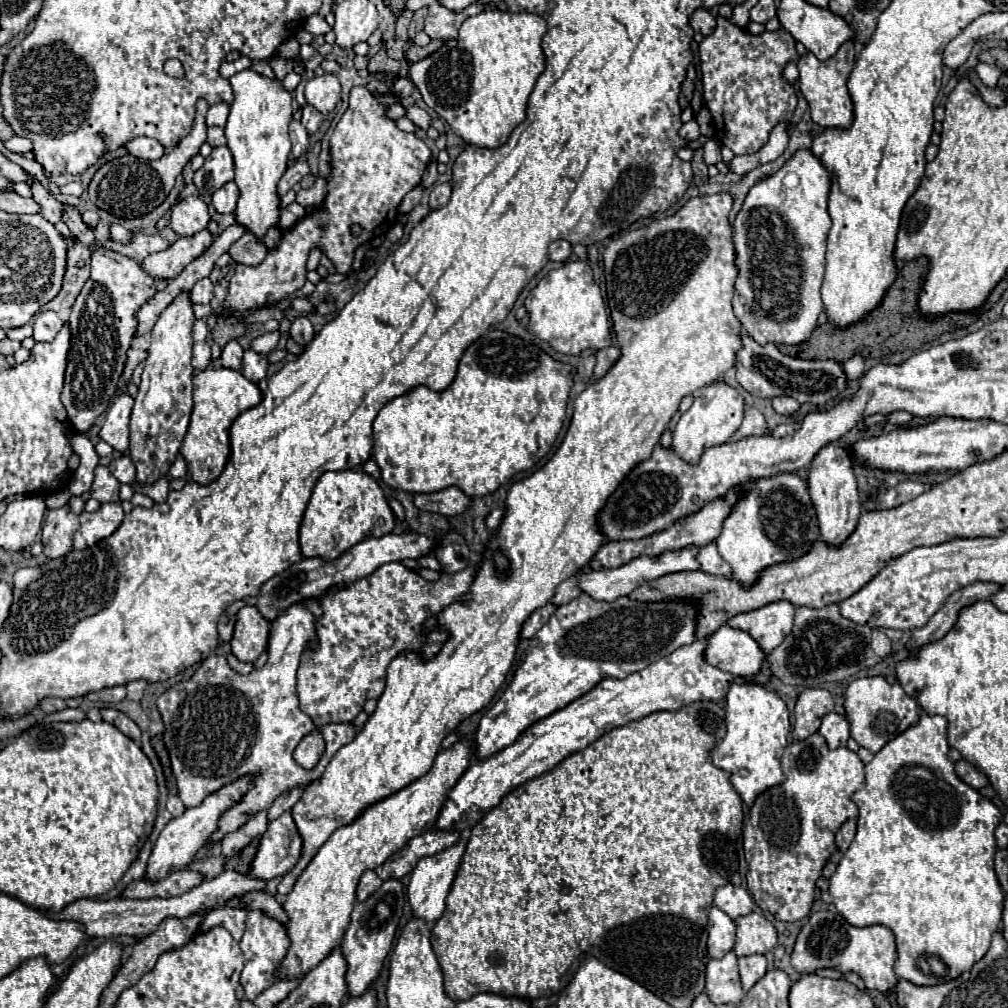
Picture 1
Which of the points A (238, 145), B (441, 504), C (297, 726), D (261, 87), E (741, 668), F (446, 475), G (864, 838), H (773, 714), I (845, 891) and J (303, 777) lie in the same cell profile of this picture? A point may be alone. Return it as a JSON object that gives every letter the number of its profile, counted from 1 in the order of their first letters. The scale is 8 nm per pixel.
{"A":1,"B":2,"C":3,"D":1,"E":4,"F":5,"G":6,"H":7,"I":6,"J":3}

